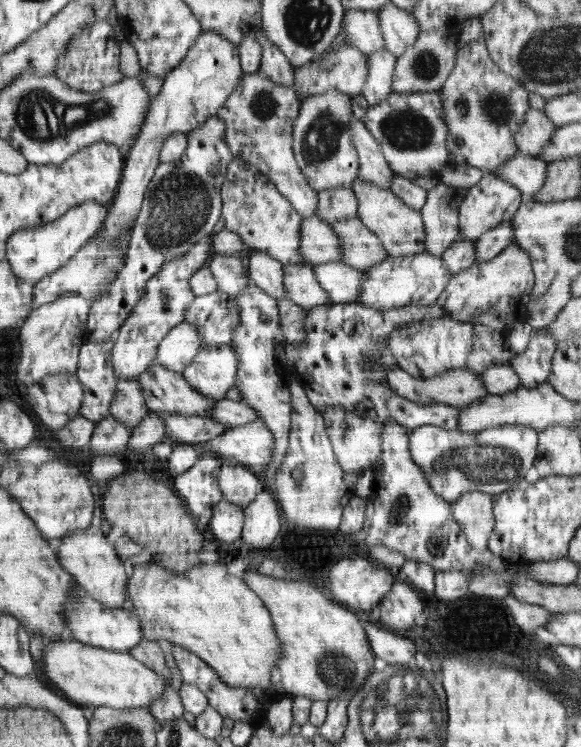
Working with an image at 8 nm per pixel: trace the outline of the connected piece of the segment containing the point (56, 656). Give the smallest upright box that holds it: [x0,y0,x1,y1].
[43,638,167,710]

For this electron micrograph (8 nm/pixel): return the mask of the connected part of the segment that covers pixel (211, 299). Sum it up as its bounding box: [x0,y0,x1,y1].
[184,290,241,348]

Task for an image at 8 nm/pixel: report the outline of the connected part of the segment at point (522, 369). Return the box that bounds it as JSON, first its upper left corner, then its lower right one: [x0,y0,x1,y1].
[510,327,556,388]

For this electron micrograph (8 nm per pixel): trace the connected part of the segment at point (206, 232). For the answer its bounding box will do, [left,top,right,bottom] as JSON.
[89,116,233,342]

